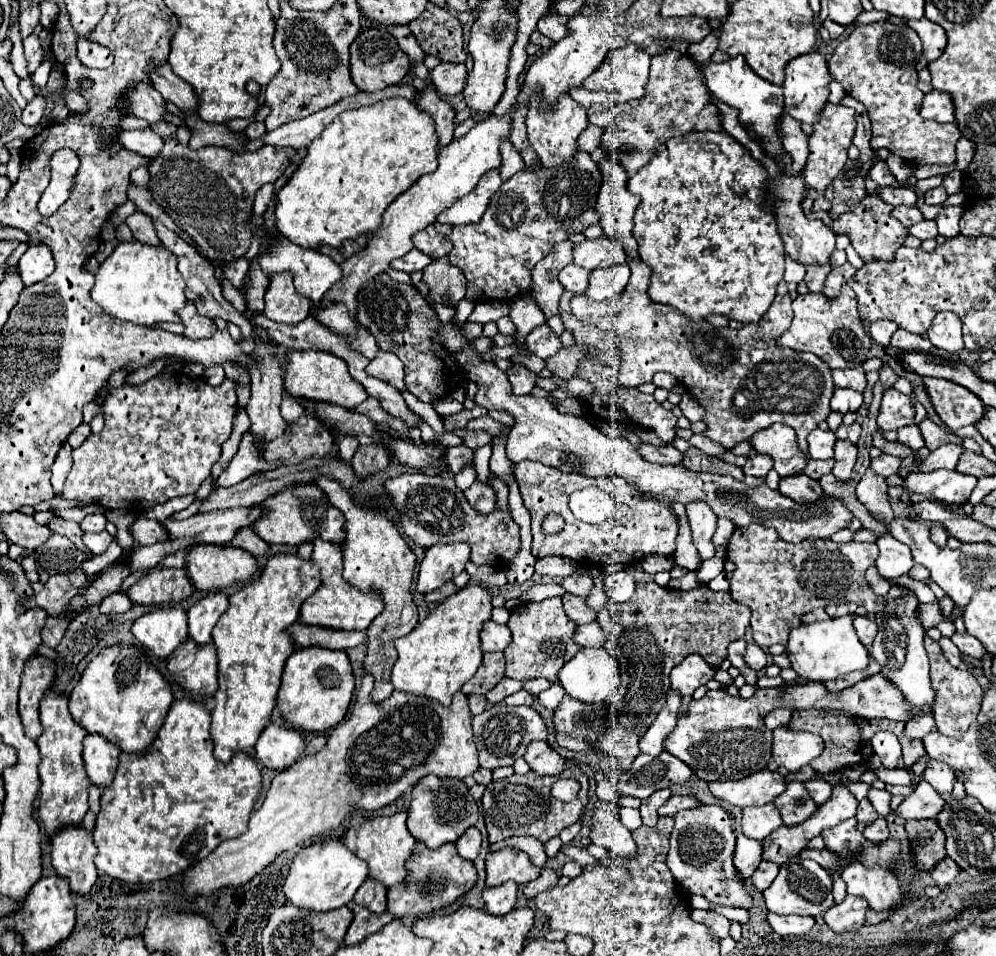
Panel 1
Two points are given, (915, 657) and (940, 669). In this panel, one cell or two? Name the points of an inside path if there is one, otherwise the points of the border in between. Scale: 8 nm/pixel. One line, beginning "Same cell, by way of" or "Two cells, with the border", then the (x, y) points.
Two cells, with the border (927, 637), (924, 639), (924, 647), (929, 659), (929, 678), (932, 680), (932, 687), (936, 692), (933, 708)

